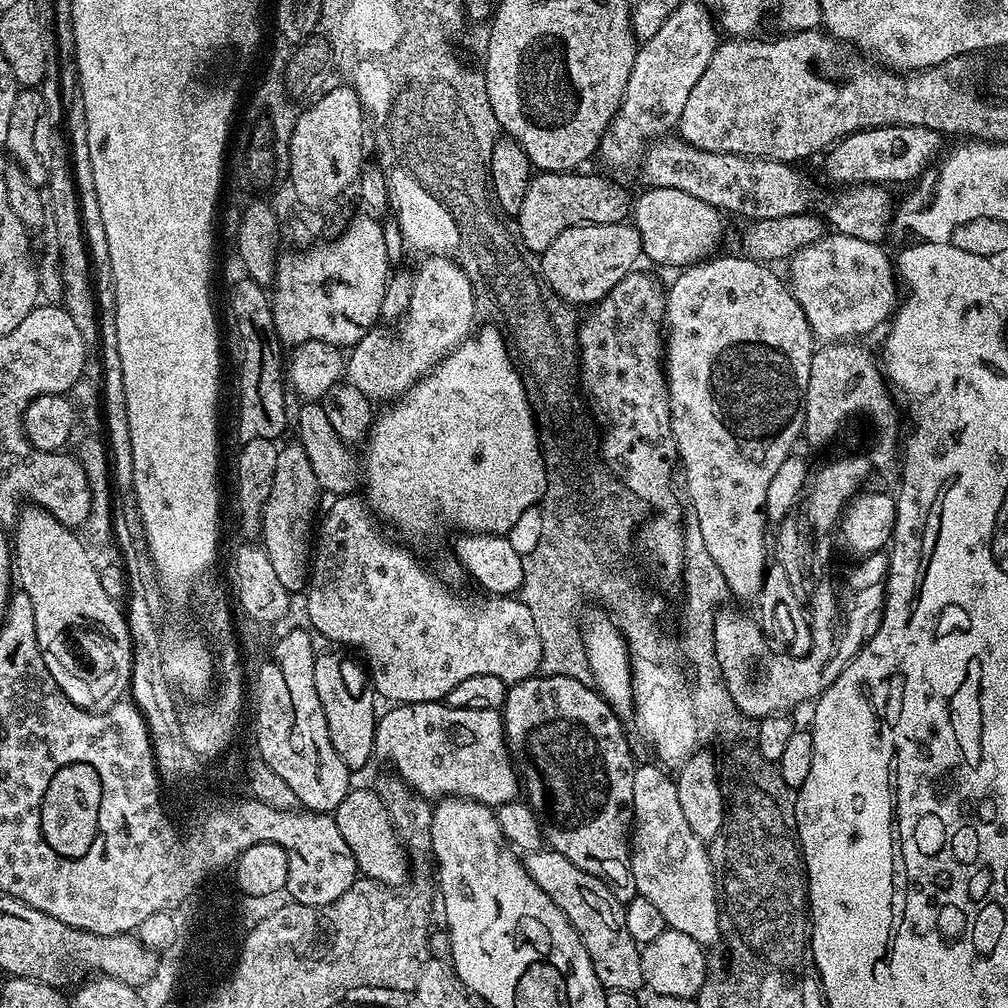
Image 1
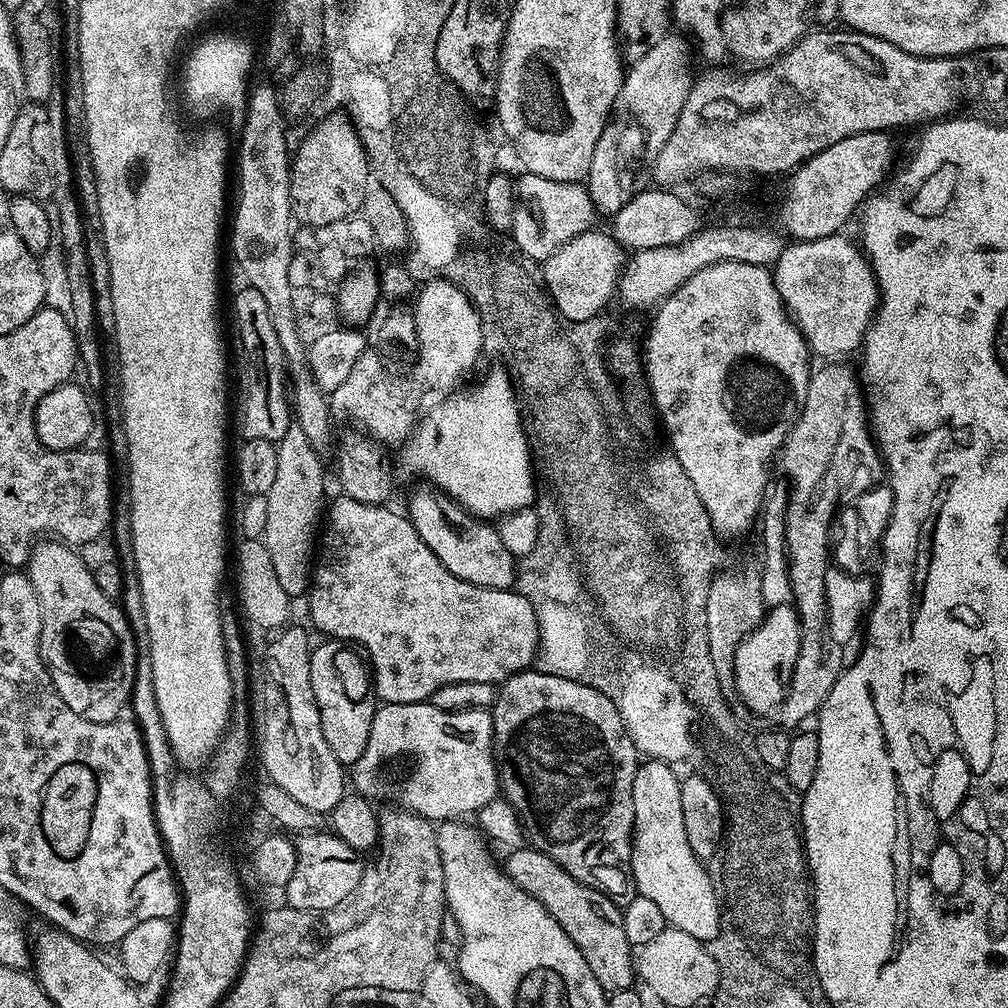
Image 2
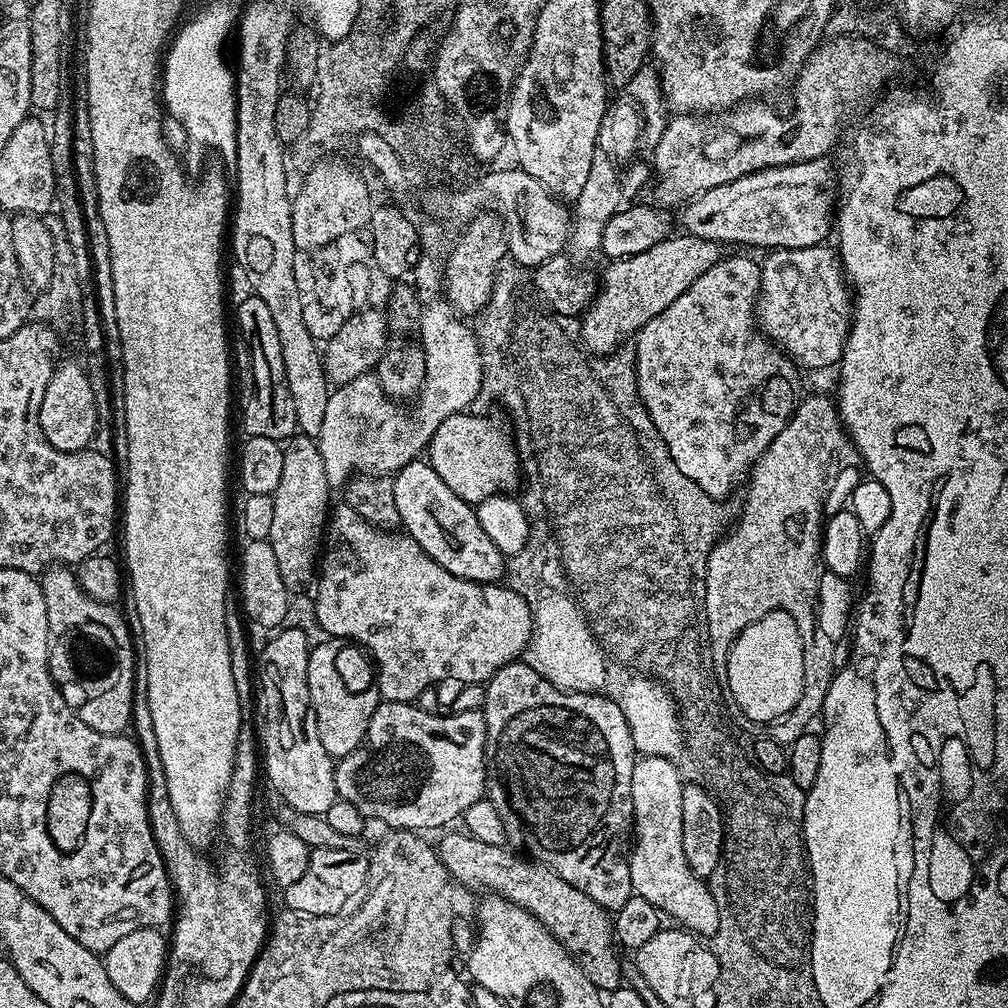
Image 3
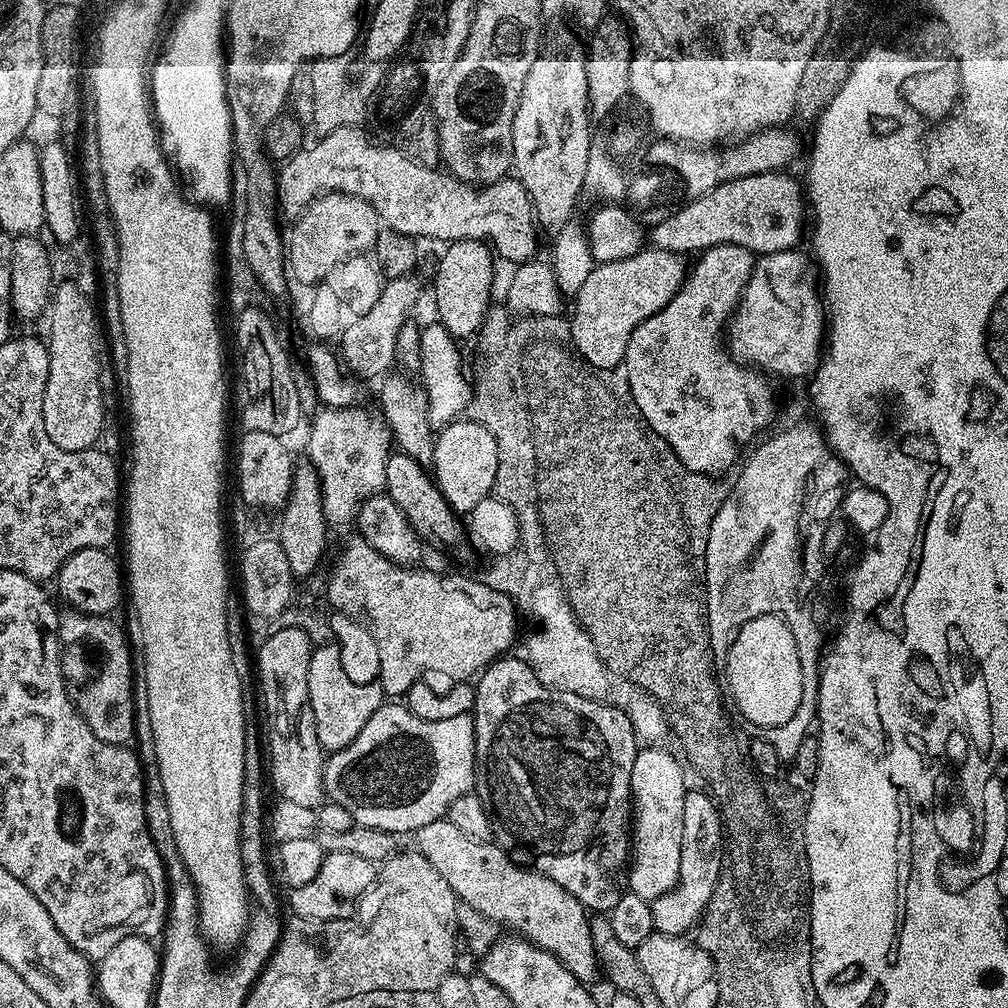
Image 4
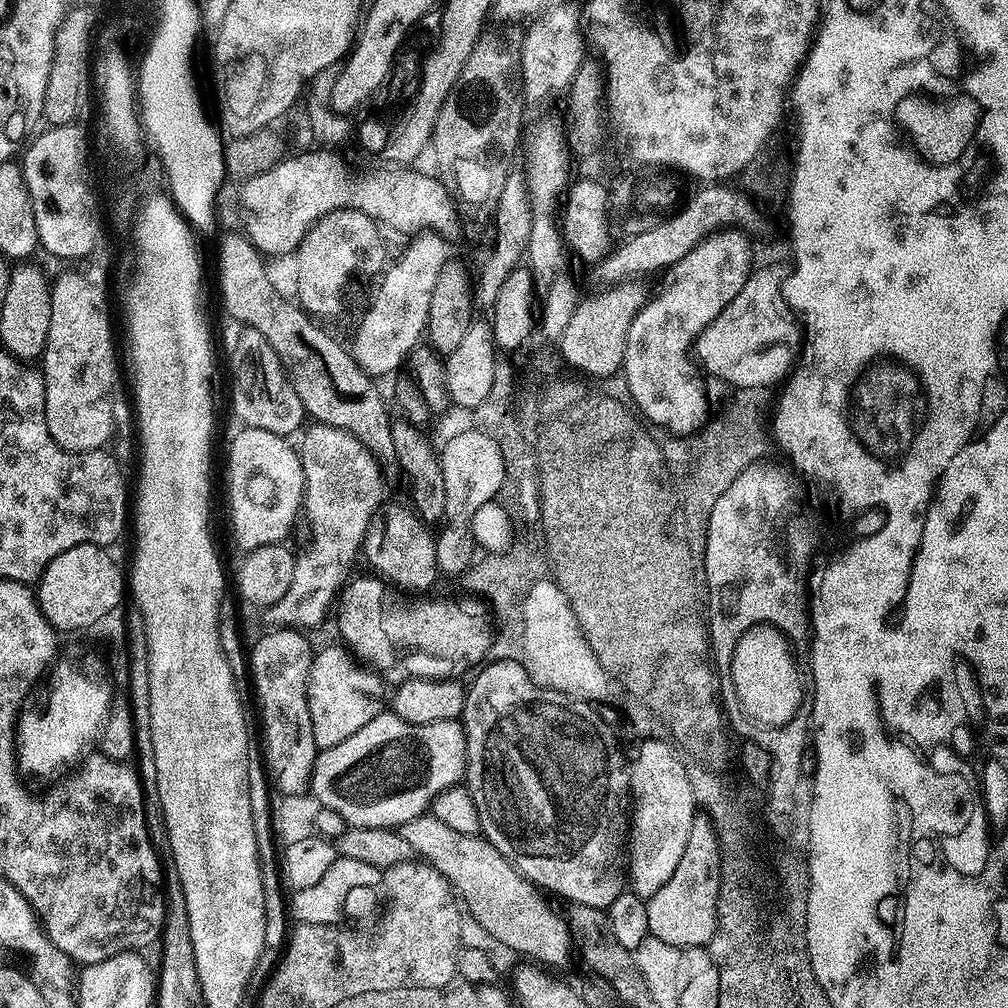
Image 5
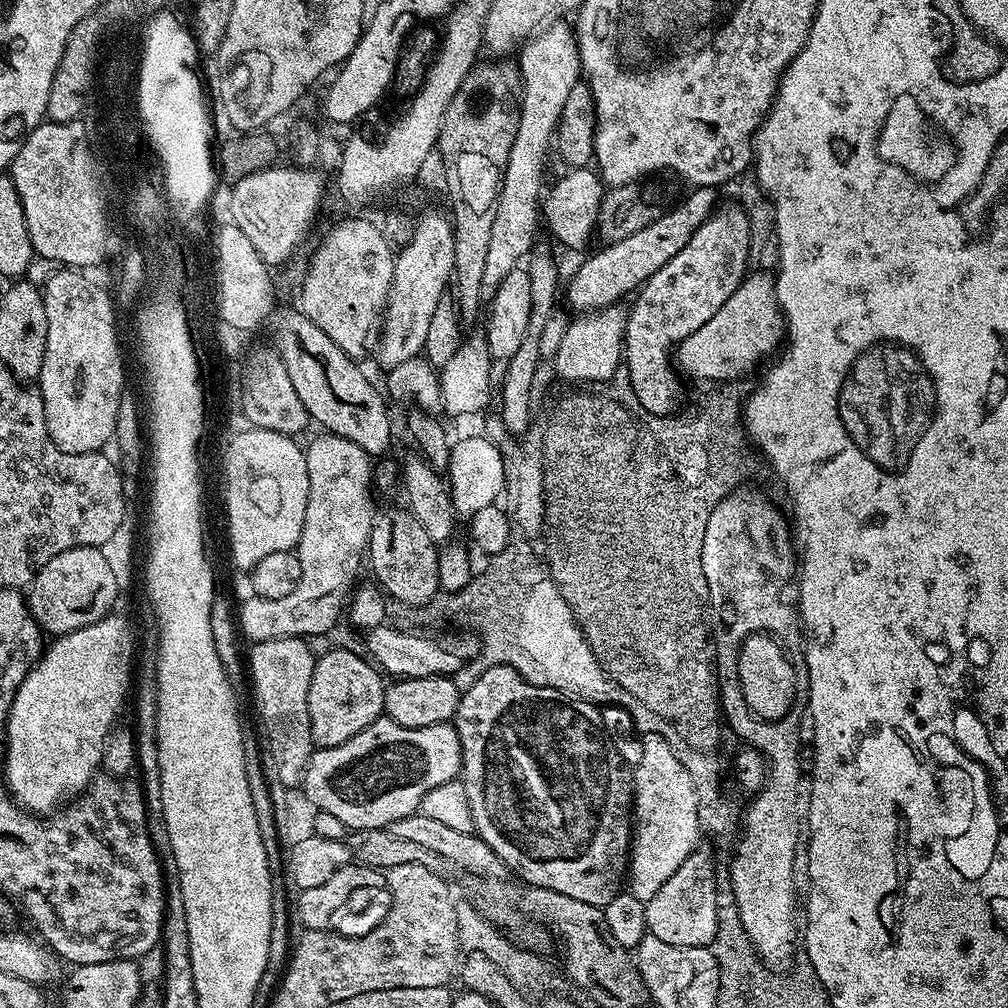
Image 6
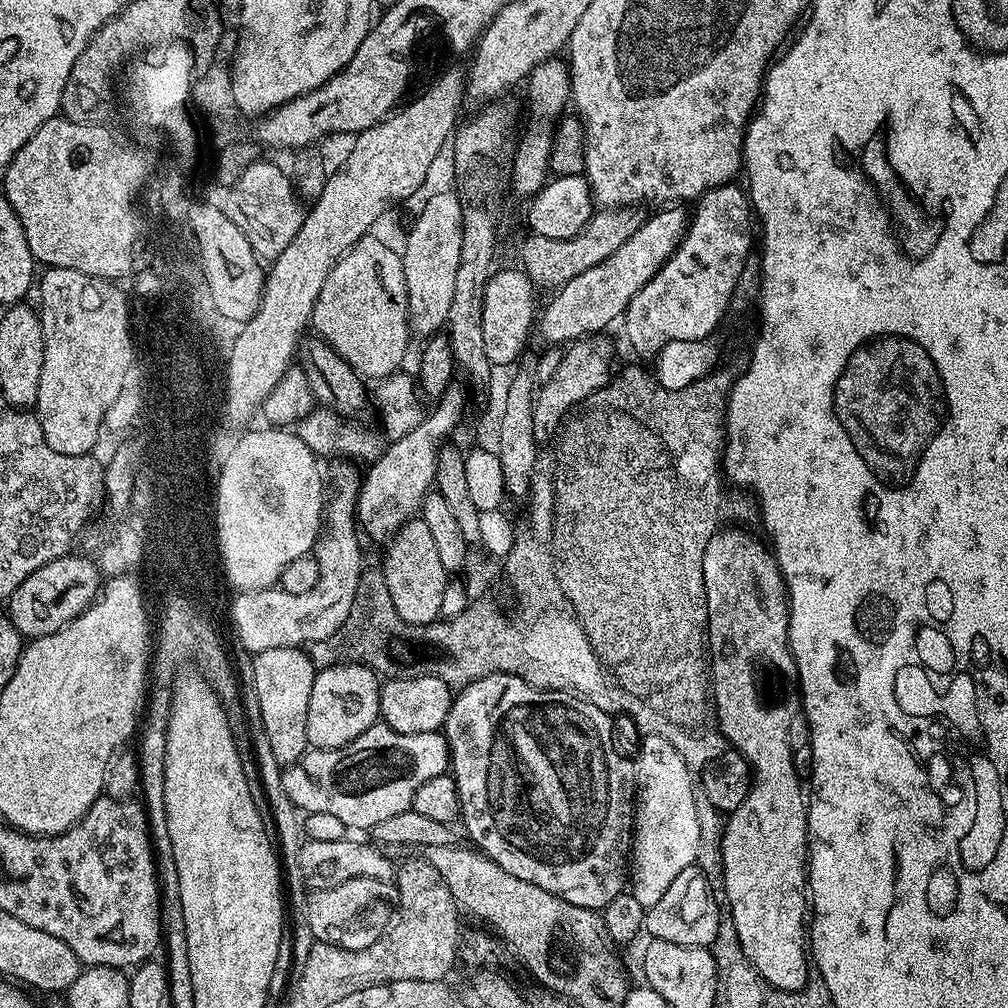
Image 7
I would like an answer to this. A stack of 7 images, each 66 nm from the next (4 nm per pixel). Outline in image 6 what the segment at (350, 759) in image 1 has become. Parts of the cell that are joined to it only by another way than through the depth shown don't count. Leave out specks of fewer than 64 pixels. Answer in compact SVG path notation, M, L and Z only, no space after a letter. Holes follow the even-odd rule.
M343 646L334 647L328 654L316 658L308 695L310 734L316 748L342 746L342 742L350 742L354 734L366 730L366 726L384 716L385 677L365 660Z

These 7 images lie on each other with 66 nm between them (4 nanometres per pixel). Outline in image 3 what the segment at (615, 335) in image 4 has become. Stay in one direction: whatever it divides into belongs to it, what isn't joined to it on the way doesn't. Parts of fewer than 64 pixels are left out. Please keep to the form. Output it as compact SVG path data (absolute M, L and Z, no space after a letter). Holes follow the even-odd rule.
M673 234L667 240L650 246L650 250L642 250L642 254L612 260L609 268L604 272L604 277L599 277L596 294L580 320L580 338L583 347L590 351L619 349L627 336L628 339L635 337L640 328L646 326L646 322L650 322L650 318L662 314L662 310L666 310L666 306L670 306L670 302L674 302L678 294L694 286L694 282L698 282L698 278L702 278L702 274L706 274L706 270L710 270L710 266L724 259L725 255L725 249L716 240L707 240L687 234Z

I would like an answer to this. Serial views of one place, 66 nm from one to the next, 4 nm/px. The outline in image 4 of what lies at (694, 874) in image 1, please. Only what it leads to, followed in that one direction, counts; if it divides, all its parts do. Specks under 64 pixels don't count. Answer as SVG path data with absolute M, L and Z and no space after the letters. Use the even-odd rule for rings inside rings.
M644 746L637 751L632 767L634 827L631 829L630 871L627 887L638 898L657 900L678 882L678 858L682 842L682 802L686 773L666 748Z

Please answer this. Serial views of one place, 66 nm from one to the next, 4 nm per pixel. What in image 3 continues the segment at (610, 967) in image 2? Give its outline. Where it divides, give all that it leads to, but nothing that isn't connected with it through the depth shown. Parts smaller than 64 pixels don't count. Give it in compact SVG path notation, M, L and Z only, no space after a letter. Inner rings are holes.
M460 830L447 832L443 833L445 836L438 843L438 851L440 861L457 885L485 888L485 893L499 894L534 914L534 918L538 918L542 926L550 930L552 937L575 958L586 978L590 978L590 982L594 982L601 993L607 994L621 987L622 963L616 957L618 945L614 935L614 920L608 909L598 906L594 898L570 886L566 878L544 864L538 864L523 855L520 857L512 852L504 852L501 846L490 846L486 842L473 840Z

